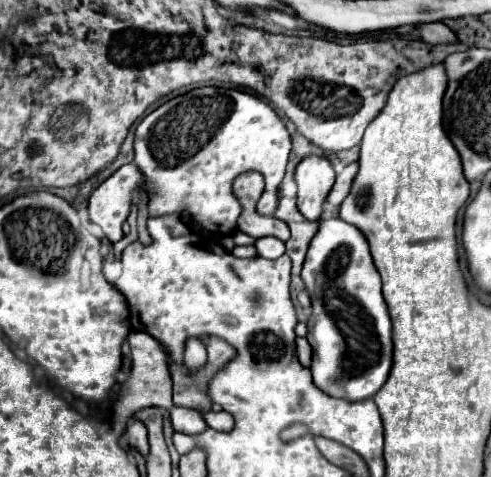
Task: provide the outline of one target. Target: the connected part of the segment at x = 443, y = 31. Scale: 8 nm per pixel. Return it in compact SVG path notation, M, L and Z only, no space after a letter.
M435 22L435 24L419 24L417 26L421 40L429 42L429 44L453 44L453 42L461 42L457 38L457 34L445 26L443 22Z

